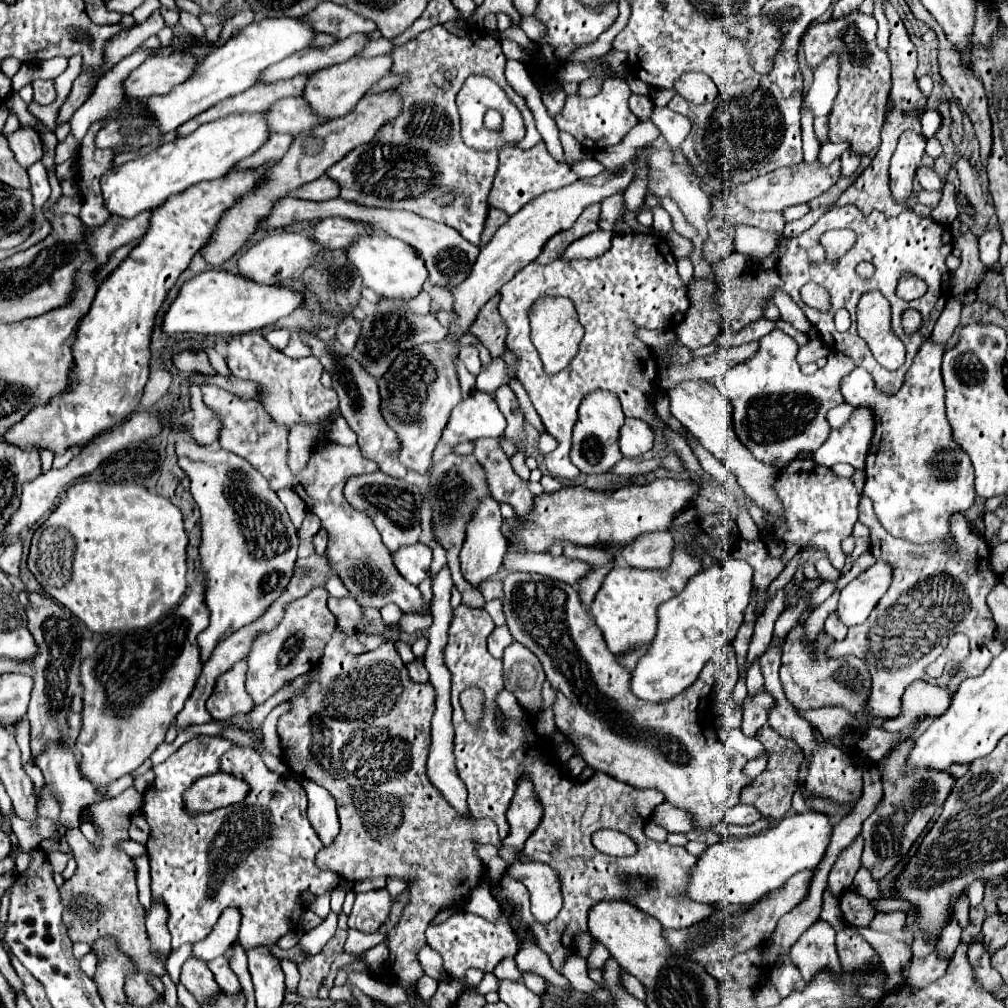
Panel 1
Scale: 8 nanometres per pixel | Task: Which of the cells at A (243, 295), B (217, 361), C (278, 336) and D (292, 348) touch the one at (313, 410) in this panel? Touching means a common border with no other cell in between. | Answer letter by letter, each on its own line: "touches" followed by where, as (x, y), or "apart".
A: touches (244, 333)
B: touches (227, 366)
C: touches (269, 342)
D: touches (293, 358)

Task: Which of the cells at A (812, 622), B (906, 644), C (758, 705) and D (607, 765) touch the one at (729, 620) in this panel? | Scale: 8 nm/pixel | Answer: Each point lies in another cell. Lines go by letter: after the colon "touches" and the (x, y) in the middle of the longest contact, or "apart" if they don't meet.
A: apart
B: apart
C: apart
D: touches (668, 698)

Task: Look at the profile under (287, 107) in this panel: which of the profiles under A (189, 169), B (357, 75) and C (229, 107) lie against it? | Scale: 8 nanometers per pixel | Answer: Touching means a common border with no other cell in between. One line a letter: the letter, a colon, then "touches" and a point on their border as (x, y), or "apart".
A: touches (268, 124)
B: touches (312, 108)
C: touches (283, 98)

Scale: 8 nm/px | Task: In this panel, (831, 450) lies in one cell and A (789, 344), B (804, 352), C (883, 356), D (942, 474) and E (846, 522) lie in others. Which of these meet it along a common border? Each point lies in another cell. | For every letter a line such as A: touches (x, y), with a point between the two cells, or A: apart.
A: touches (823, 441)
B: apart
C: apart
D: touches (873, 431)
E: touches (820, 464)

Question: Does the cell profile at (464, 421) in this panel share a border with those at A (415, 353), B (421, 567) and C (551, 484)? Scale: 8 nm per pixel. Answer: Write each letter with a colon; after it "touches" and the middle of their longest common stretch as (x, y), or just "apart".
A: touches (449, 415)
B: apart
C: apart

